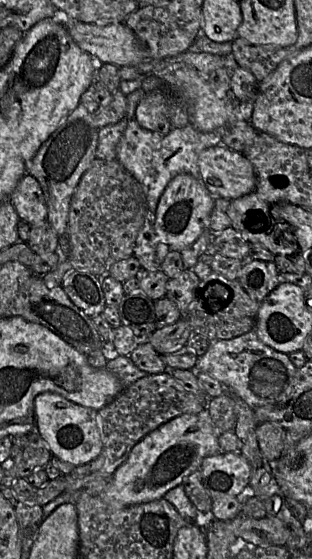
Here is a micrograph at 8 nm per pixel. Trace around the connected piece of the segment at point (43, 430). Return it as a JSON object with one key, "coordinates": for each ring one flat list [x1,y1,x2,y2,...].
{"coordinates":[[43,392,34,399,35,430,47,443,53,456,74,466,90,463,102,450,98,412,76,404,53,392]]}

